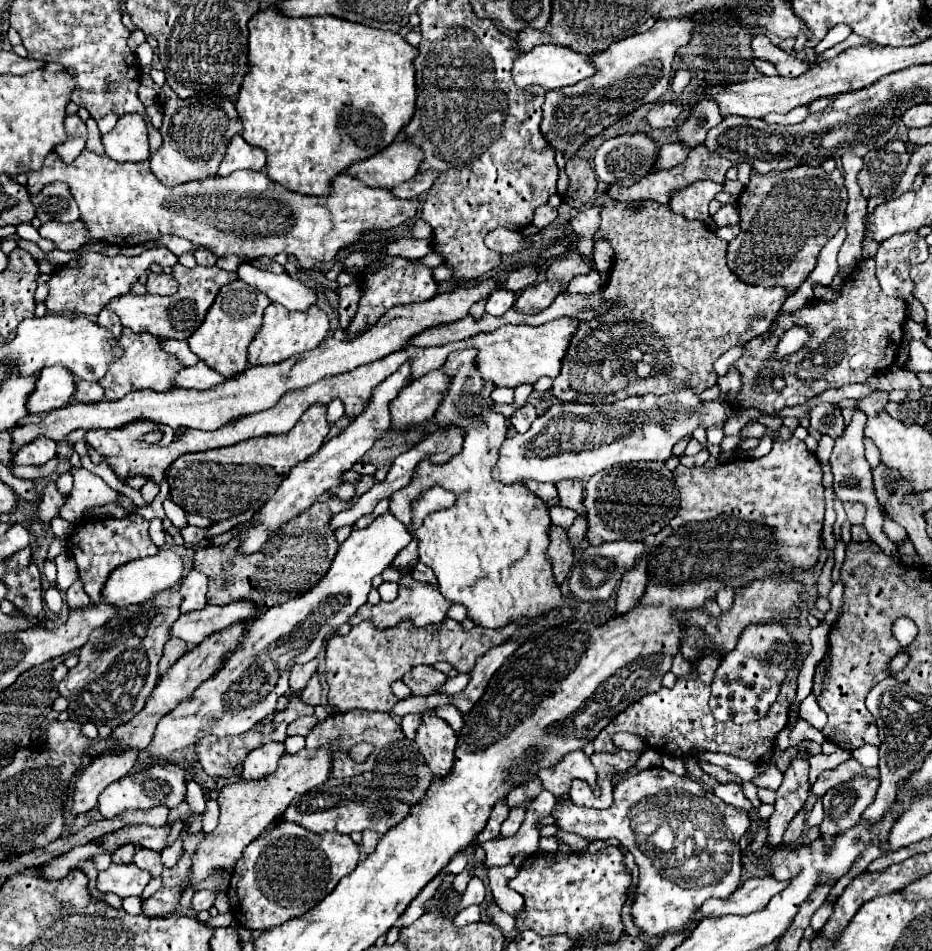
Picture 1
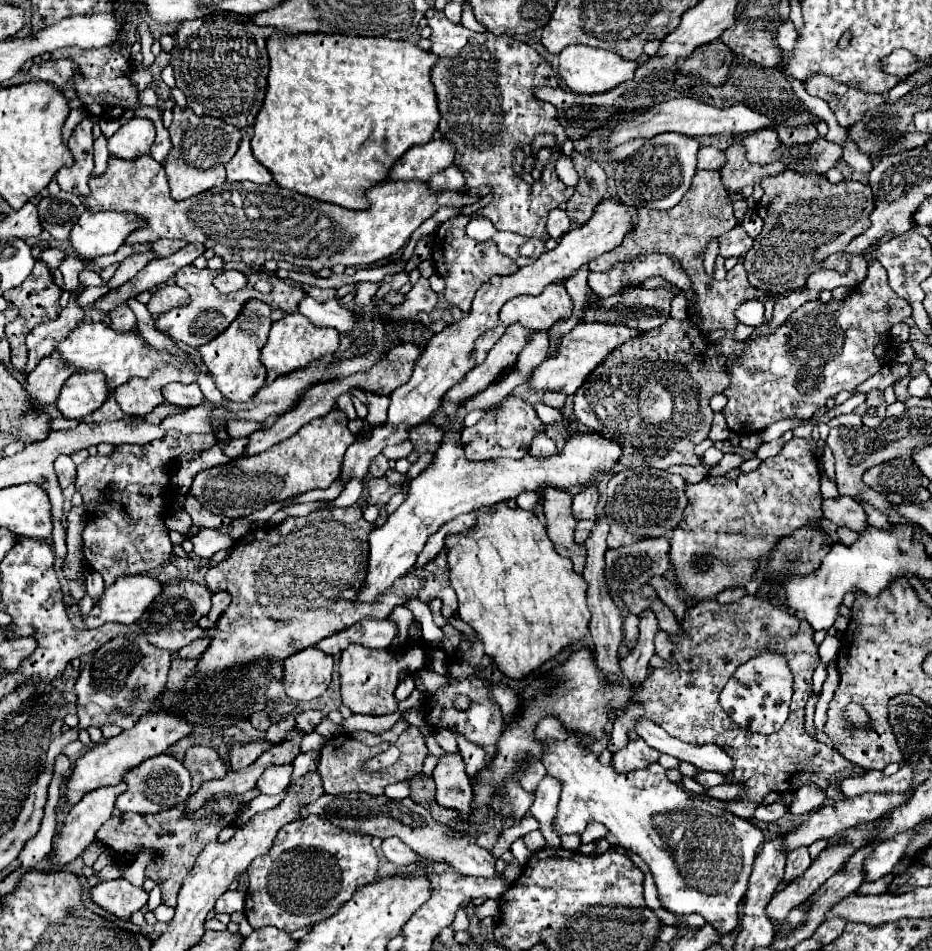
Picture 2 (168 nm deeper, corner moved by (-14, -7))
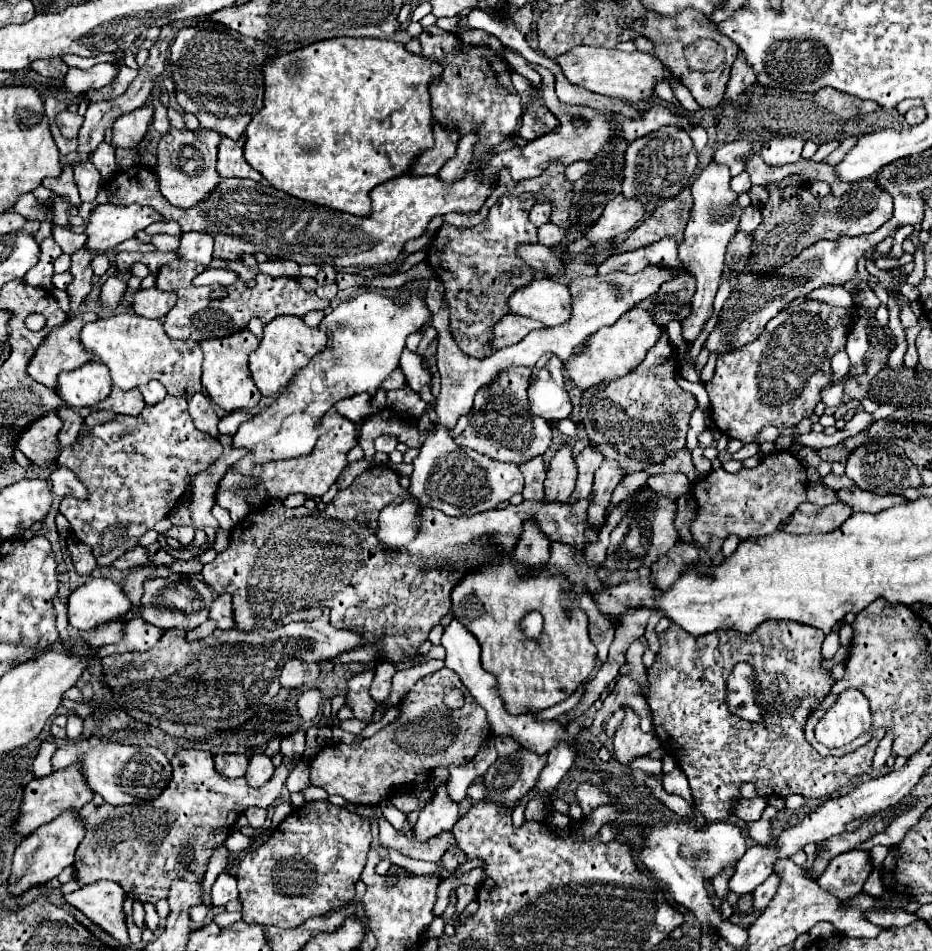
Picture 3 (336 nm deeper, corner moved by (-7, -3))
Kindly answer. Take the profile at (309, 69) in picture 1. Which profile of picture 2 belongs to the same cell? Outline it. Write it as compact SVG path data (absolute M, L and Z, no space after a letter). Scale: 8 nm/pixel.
M276 33L270 37L268 43L268 55L270 55L270 73L268 73L268 91L266 99L262 105L262 111L258 113L258 119L254 123L254 137L252 137L252 153L254 157L272 173L274 181L290 191L314 197L318 201L334 203L346 209L368 209L370 203L366 199L366 191L372 189L378 183L384 183L390 179L390 169L392 165L414 145L424 145L428 143L440 121L440 111L438 111L438 101L436 101L436 91L430 81L430 69L436 65L438 55L420 49L418 45L412 45L408 41L390 41L386 37L350 37L350 35L282 35Z

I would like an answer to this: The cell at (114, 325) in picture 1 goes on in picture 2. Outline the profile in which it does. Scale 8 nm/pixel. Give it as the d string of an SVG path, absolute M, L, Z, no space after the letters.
M116 307L108 315L110 315L110 323L116 331L130 331L136 327L136 317L130 311L130 307Z

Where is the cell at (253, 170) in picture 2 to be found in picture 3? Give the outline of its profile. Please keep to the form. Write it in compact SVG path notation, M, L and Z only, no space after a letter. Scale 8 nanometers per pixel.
M243 135L237 141L223 137L219 143L217 171L221 177L249 177L253 181L259 181L261 175L243 157L243 145L245 145Z

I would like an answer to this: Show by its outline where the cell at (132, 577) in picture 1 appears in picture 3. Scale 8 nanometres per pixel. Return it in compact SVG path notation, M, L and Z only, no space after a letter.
M99 577L77 587L67 599L67 609L69 625L87 631L111 619L125 617L131 611L131 601L119 583Z

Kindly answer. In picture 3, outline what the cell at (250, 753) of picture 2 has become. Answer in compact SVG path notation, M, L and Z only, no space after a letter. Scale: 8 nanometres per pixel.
M219 753L219 755L215 755L215 769L219 773L223 773L225 777L231 777L231 779L245 775L247 763L249 763L249 759L245 759L239 753Z

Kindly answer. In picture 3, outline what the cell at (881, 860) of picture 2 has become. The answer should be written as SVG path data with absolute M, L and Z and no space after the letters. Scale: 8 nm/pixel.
M853 849L843 855L837 855L817 879L817 883L835 897L849 899L851 895L863 891L863 883L871 875L871 869L873 865L869 851Z

